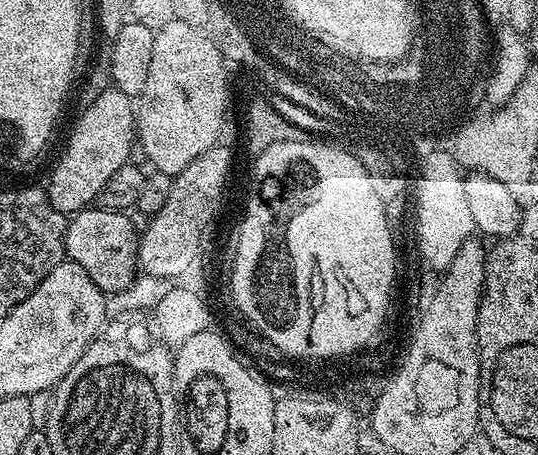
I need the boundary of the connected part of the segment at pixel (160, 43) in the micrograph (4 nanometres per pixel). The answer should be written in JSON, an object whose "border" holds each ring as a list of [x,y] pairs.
{"border":[[[172,23],[162,32],[156,32],[153,56],[150,61],[146,86],[136,101],[137,136],[142,145],[147,162],[155,172],[162,175],[177,176],[202,153],[214,147],[221,139],[220,133],[226,118],[222,114],[226,99],[224,71],[216,49],[194,31],[182,23]]]}

